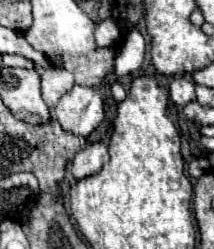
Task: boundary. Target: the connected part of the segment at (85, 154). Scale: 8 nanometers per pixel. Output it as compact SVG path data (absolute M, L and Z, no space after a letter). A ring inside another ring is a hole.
M100 142L88 144L84 150L80 150L72 160L72 176L76 180L94 176L100 172L100 168L108 162L108 148Z

